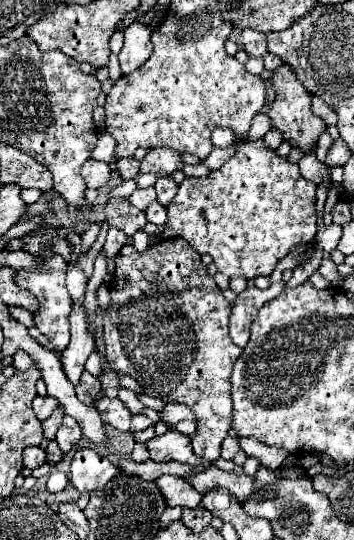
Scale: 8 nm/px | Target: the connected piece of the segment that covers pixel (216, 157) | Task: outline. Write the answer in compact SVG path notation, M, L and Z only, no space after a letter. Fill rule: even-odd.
M233 146L231 148L227 148L227 150L221 150L221 148L213 148L211 150L211 154L205 158L205 160L201 160L201 164L205 164L207 168L211 168L211 170L217 170L229 156L233 154Z

